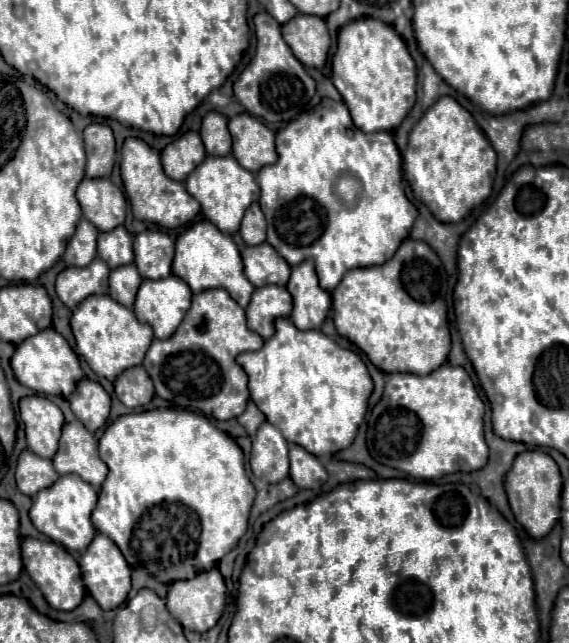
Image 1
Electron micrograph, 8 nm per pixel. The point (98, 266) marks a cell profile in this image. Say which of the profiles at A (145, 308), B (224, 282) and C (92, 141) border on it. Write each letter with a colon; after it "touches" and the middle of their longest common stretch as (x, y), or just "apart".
A: apart
B: apart
C: apart

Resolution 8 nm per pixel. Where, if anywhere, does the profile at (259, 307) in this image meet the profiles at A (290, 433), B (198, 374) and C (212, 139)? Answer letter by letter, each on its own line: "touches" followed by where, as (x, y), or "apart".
A: touches (273, 326)
B: touches (251, 328)
C: apart

